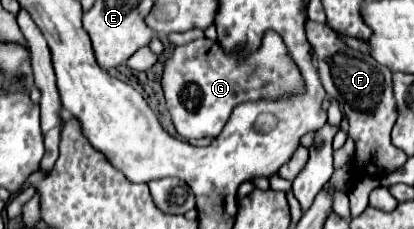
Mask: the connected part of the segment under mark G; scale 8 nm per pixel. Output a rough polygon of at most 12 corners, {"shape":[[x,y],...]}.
{"shape":[[274,30],[238,64],[208,38],[176,46],[160,82],[184,140],[216,138],[240,102],[298,96]]}

